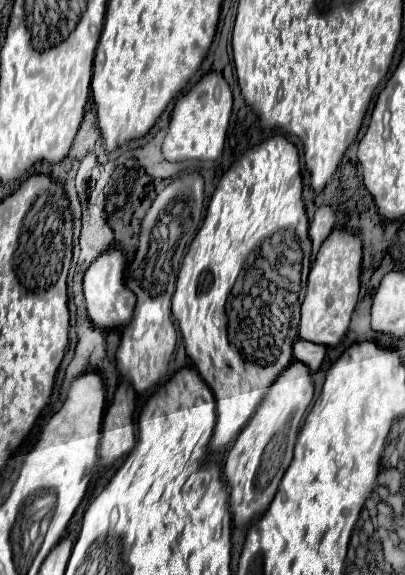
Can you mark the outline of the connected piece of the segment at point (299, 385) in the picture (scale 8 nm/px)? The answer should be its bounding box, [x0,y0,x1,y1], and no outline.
[224,363,314,513]

